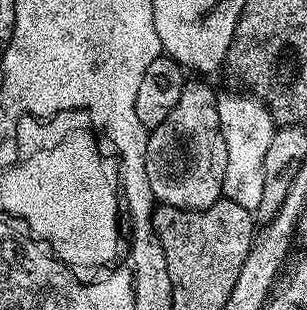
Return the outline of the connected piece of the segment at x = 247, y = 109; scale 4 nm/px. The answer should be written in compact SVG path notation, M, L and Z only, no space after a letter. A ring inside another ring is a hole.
M220 92L217 96L217 119L221 135L225 139L227 156L223 197L254 211L261 204L265 184L265 154L269 143L273 140L277 122L271 116L271 110L258 97L243 93Z

